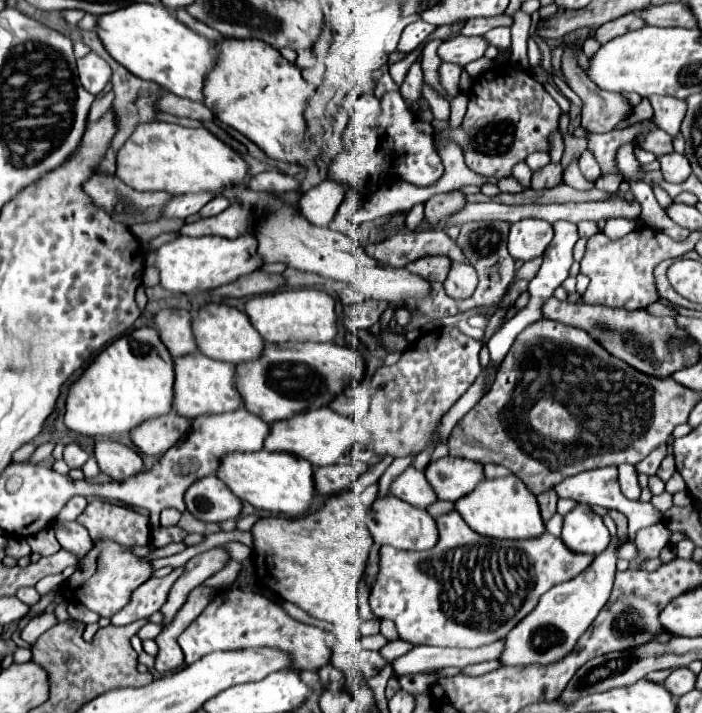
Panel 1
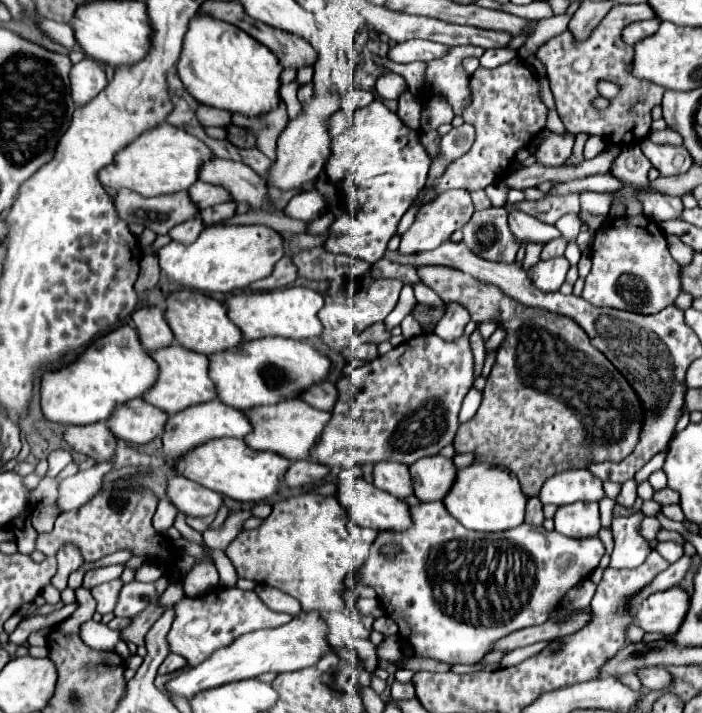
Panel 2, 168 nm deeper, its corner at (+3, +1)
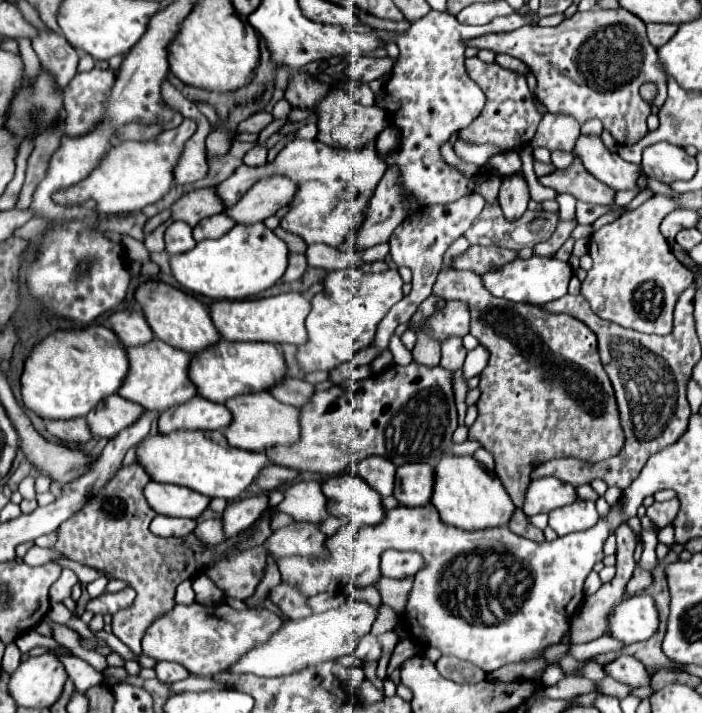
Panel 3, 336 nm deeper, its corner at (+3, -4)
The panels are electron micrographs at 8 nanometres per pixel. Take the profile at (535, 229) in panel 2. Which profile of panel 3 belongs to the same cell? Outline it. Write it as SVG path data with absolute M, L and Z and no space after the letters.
M514 173L514 175L508 175L502 179L498 203L500 203L506 219L514 221L514 219L522 217L522 213L528 207L528 201L530 201L530 191L528 191L528 185L526 185L522 173Z

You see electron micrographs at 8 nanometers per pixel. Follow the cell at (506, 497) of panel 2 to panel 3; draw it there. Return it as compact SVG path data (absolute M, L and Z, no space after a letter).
M444 453L434 467L434 489L430 503L438 509L440 519L444 523L470 531L506 525L514 511L510 495L506 493L506 489L494 473L484 469L484 465L476 461L472 455L452 453Z

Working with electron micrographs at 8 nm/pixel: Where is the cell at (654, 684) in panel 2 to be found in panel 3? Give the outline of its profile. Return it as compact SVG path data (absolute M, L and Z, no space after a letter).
M620 655L612 663L604 665L604 673L632 687L646 687L650 683L650 675L642 667L642 663L630 655Z

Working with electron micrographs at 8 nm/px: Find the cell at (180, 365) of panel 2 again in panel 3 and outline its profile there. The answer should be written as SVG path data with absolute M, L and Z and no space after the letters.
M152 339L146 345L128 347L128 373L118 389L118 395L142 405L144 409L162 413L174 405L186 403L196 395L194 383L188 379L188 361L190 353L174 349L172 345L166 345L164 341Z

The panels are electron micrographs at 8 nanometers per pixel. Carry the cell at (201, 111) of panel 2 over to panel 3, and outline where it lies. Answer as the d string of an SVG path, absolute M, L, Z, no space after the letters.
M258 111L252 117L248 117L246 121L242 121L238 125L238 131L242 133L260 133L268 123L272 123L272 115L266 111Z

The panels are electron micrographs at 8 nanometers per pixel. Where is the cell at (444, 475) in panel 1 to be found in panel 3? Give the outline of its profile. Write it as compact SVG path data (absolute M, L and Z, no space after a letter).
M406 463L396 469L396 489L394 497L404 507L418 507L430 501L430 491L434 487L432 467L426 463Z

